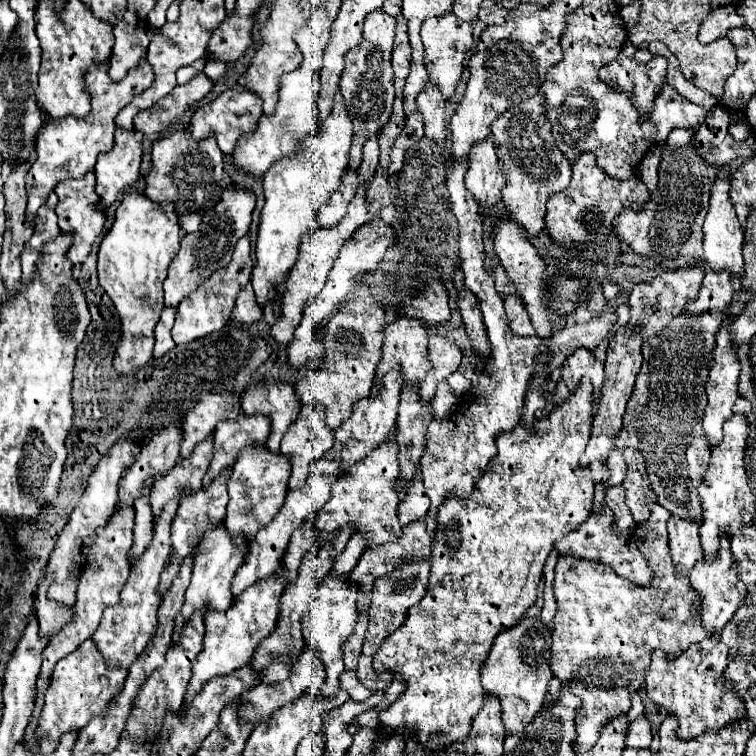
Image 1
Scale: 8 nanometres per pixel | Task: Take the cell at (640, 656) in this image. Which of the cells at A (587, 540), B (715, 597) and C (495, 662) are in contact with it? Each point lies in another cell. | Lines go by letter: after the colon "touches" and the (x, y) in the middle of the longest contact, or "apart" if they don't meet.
A: touches (636, 581)
B: touches (697, 604)
C: touches (550, 652)

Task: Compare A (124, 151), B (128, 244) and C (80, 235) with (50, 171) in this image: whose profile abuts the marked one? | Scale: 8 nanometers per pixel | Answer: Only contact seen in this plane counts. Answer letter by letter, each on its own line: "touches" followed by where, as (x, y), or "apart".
A: touches (107, 150)
B: apart
C: touches (71, 178)

